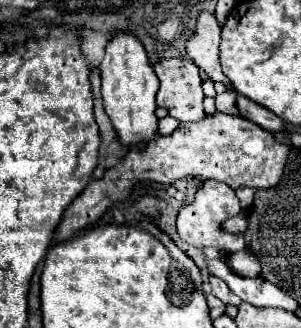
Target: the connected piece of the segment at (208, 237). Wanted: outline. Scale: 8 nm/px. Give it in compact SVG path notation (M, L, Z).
M202 181L196 189L194 201L184 205L178 213L176 219L176 227L178 227L178 235L182 241L194 245L194 247L212 247L216 251L224 251L224 253L233 253L246 247L245 239L242 235L236 233L228 233L222 229L222 223L234 215L238 215L242 209L236 193L232 187L220 183L220 181Z

